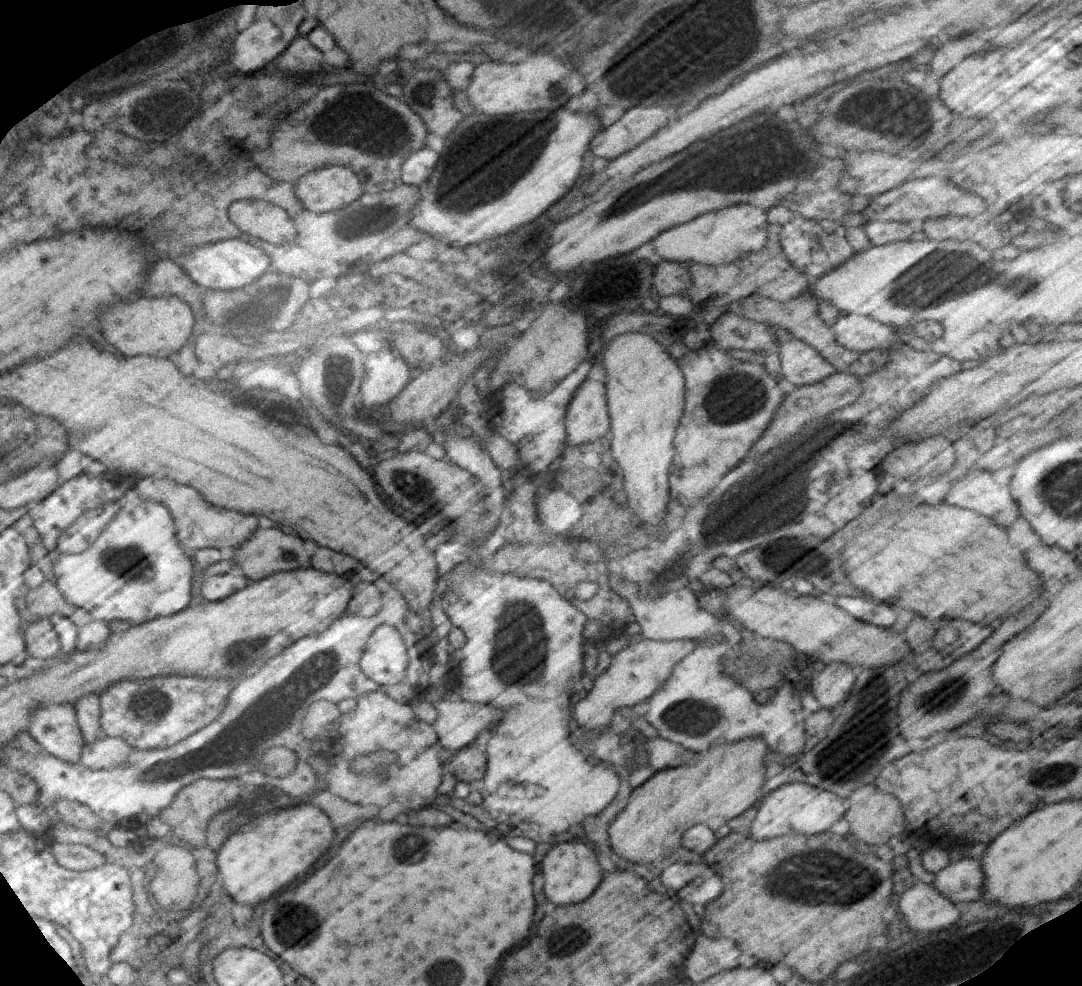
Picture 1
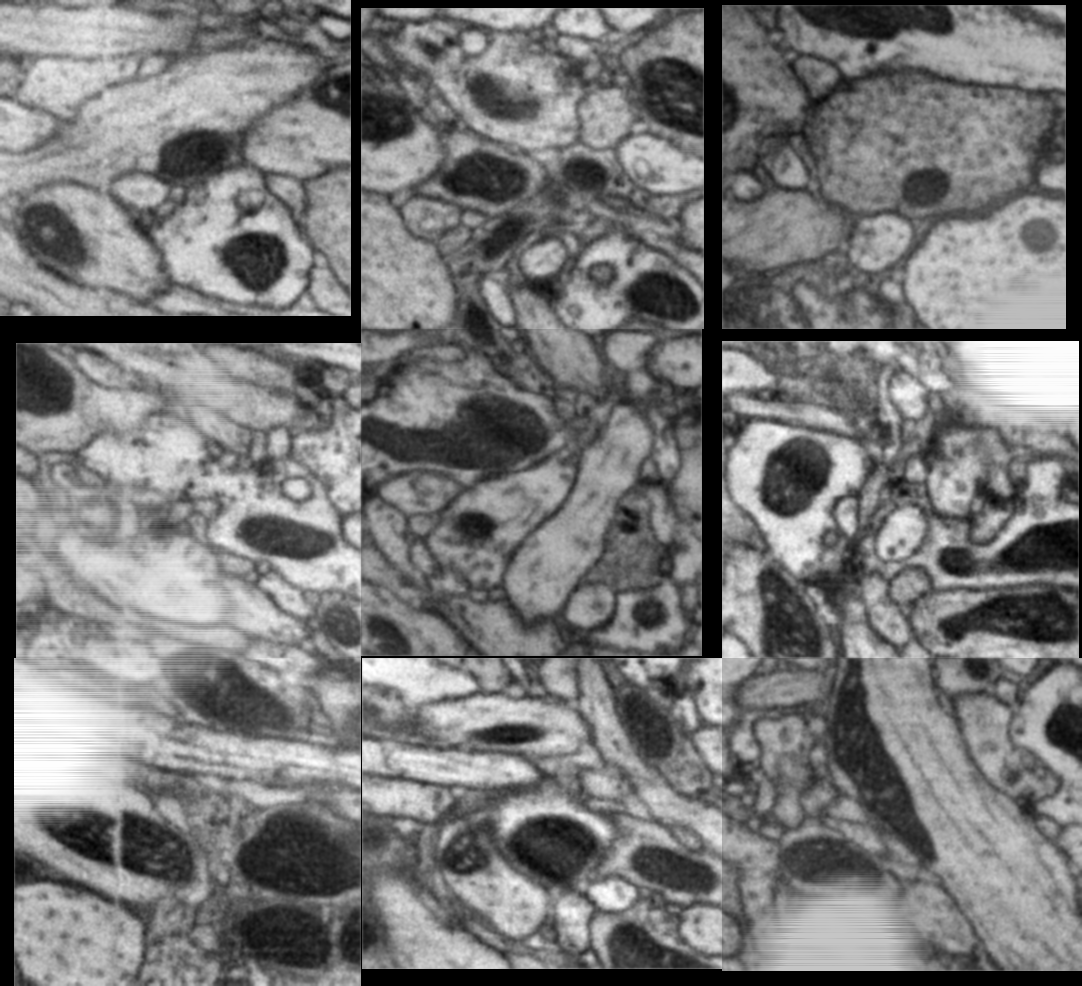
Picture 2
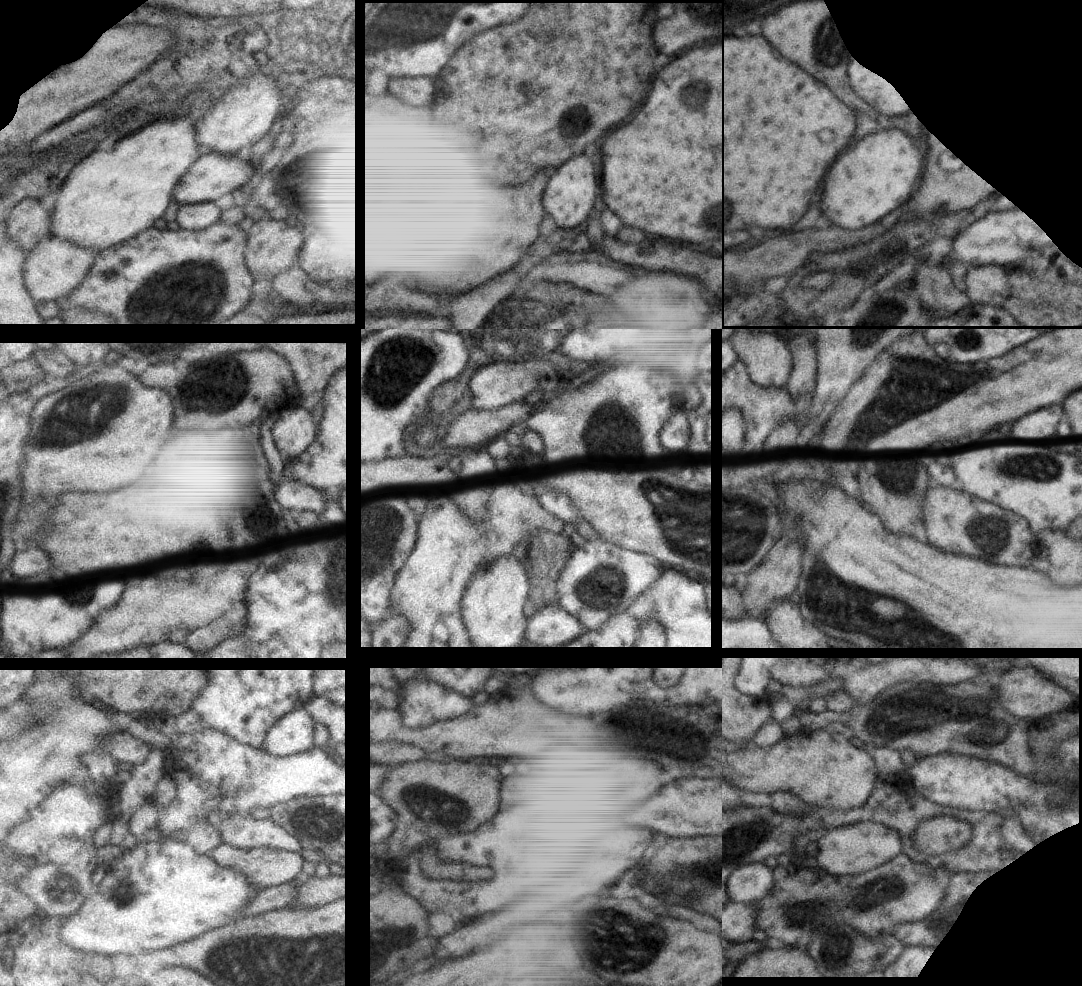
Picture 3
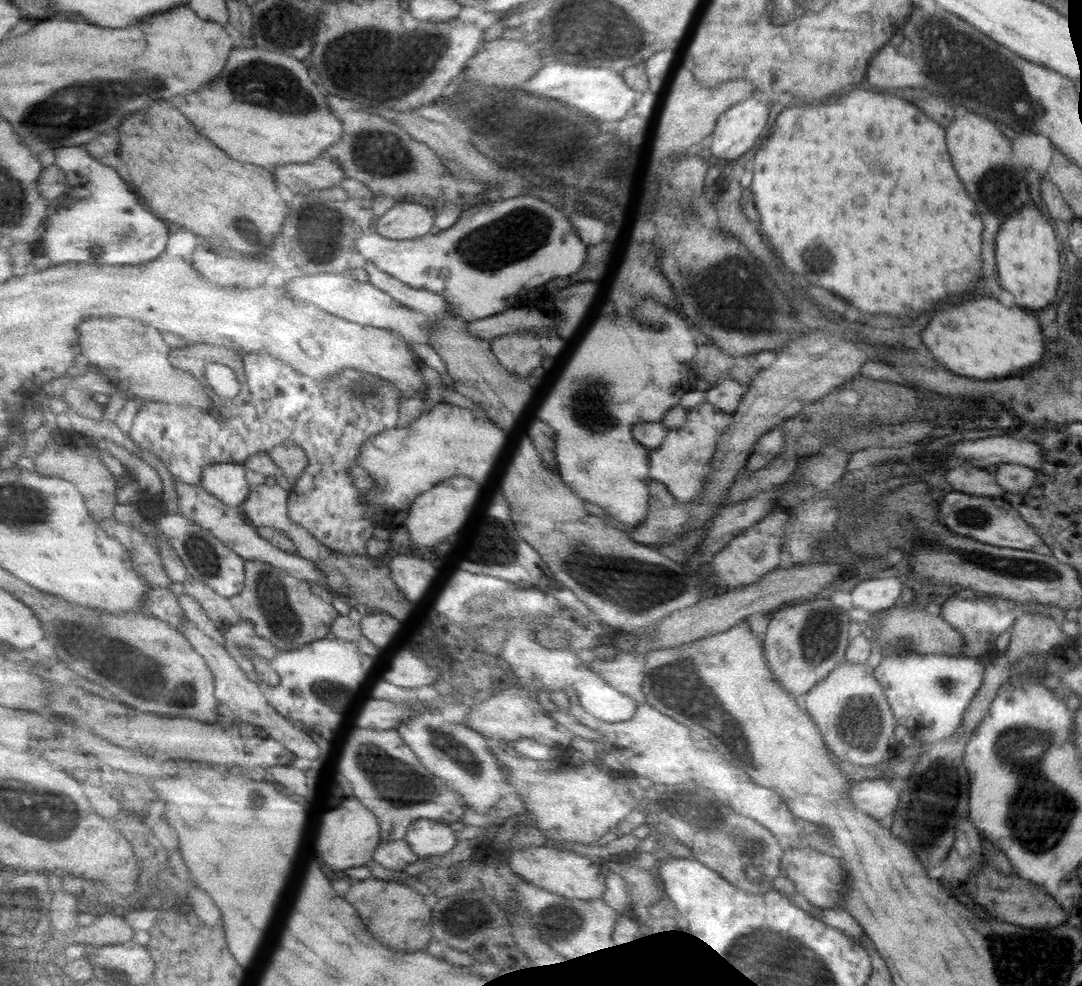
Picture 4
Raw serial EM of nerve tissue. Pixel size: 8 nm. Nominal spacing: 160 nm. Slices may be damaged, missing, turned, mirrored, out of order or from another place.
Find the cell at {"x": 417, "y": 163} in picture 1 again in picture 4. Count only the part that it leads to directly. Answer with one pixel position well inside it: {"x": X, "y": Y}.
{"x": 429, "y": 838}

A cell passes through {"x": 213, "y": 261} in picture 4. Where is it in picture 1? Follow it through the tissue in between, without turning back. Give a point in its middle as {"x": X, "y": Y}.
{"x": 980, "y": 492}

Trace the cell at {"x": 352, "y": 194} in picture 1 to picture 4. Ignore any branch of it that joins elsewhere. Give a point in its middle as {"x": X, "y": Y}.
{"x": 564, "y": 872}

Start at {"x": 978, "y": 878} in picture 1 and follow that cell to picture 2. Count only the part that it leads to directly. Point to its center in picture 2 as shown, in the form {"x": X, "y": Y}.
{"x": 583, "y": 20}

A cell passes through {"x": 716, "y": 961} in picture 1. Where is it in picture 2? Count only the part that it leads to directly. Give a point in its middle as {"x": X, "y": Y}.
{"x": 823, "y": 79}

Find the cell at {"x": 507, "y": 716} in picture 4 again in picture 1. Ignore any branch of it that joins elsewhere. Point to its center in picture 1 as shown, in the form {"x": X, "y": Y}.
{"x": 413, "y": 346}

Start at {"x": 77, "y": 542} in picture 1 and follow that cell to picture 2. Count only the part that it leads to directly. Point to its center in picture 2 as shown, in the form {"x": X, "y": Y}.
{"x": 985, "y": 722}

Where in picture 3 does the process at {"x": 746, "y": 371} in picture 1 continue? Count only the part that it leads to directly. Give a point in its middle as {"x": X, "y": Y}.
{"x": 450, "y": 546}

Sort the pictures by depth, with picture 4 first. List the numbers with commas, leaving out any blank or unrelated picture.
4, 3, 2, 1

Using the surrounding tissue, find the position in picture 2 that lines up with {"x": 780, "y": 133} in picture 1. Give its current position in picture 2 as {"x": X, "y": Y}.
{"x": 307, "y": 723}

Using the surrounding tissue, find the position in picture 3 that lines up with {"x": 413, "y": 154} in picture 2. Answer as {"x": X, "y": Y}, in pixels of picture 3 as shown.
{"x": 123, "y": 425}

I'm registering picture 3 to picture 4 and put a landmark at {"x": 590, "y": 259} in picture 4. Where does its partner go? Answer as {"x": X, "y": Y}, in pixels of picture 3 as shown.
{"x": 473, "y": 344}

